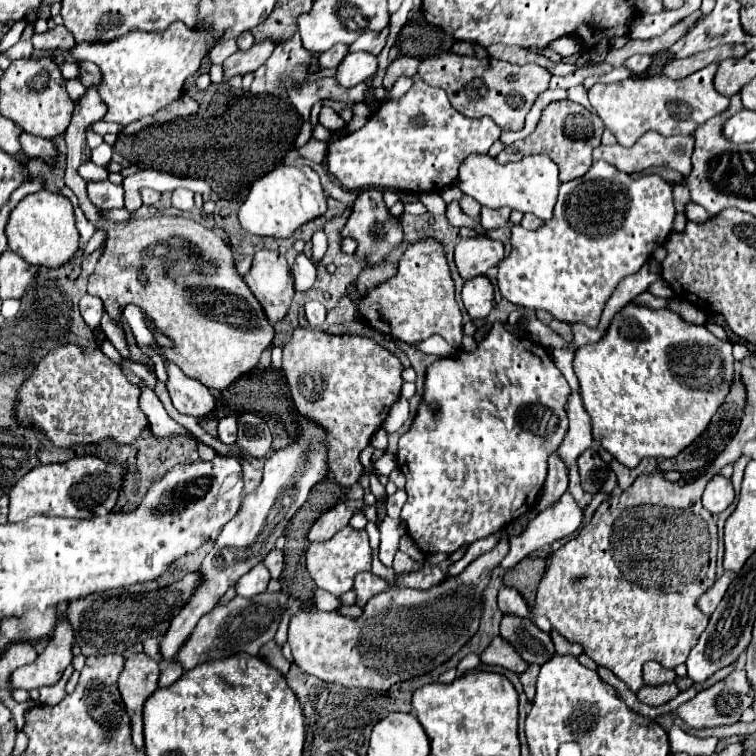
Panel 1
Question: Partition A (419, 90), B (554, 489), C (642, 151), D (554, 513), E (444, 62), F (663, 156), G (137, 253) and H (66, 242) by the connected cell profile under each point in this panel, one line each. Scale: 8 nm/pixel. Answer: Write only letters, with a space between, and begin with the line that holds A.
A
B
C F
D
E
G
H

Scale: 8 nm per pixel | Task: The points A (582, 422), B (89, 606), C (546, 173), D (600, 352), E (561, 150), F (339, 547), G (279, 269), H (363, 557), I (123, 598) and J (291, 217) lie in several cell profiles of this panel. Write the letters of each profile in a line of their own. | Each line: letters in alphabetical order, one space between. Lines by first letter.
A
B I
C
D
E
F H
G
J

